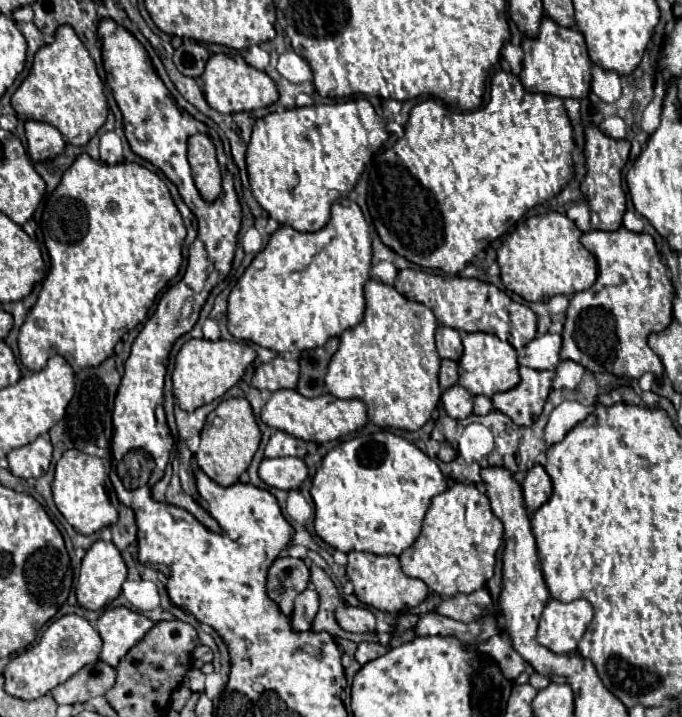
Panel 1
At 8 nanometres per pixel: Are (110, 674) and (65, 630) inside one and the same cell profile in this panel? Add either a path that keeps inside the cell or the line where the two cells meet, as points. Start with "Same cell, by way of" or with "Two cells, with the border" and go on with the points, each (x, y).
Two cells, with the border (50, 694), (54, 687), (68, 681), (80, 669), (100, 660)

